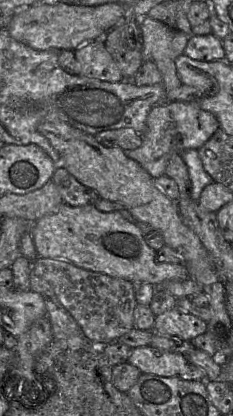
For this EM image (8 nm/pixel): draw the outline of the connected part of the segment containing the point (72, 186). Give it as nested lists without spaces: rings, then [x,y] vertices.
[[[62,166],[56,167],[51,181],[56,185],[63,203],[70,206],[94,205],[100,199],[96,191],[81,184]]]

